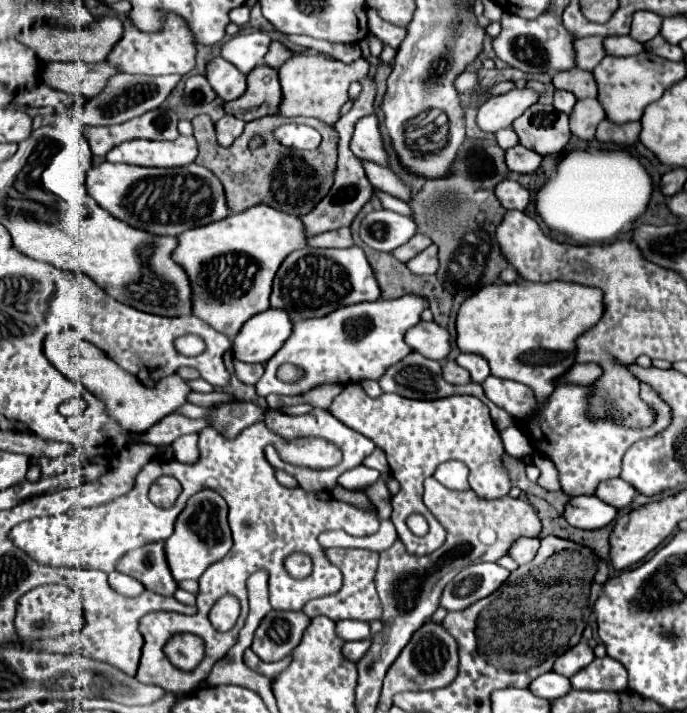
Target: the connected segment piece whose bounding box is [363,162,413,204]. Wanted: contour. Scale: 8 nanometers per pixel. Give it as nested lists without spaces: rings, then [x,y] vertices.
[[[363,162],[365,164],[365,172],[369,176],[369,182],[373,184],[375,190],[383,190],[403,202],[411,202],[413,200],[413,194],[411,194],[411,188],[397,178],[397,174],[393,174],[389,168],[381,168],[379,164],[369,164],[369,162]]]

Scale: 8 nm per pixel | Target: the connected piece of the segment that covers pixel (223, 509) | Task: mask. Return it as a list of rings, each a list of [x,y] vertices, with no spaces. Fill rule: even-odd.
[[[201,490],[189,498],[181,518],[177,520],[175,532],[167,538],[165,554],[169,568],[177,582],[199,580],[199,576],[217,560],[221,560],[231,550],[231,530],[227,524],[227,504],[215,490]]]

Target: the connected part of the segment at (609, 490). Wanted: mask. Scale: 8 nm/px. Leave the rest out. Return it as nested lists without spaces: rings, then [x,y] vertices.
[[[613,478],[613,480],[607,480],[607,482],[601,482],[595,496],[599,496],[601,500],[605,500],[607,504],[613,504],[615,508],[625,508],[633,502],[637,490],[621,480],[621,478]]]

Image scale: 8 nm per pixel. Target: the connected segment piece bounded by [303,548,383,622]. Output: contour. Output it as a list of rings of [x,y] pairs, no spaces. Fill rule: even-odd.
[[[329,548],[327,550],[327,558],[337,566],[341,568],[343,572],[343,588],[341,592],[333,594],[333,596],[325,596],[325,598],[317,598],[317,600],[311,600],[303,606],[303,612],[313,618],[313,616],[327,616],[335,622],[339,620],[363,620],[363,622],[371,622],[371,620],[381,620],[381,600],[377,596],[377,590],[375,590],[375,572],[377,572],[377,564],[379,564],[379,552],[373,552],[373,550],[357,550],[357,548],[349,548],[349,550],[343,550],[343,548]]]

